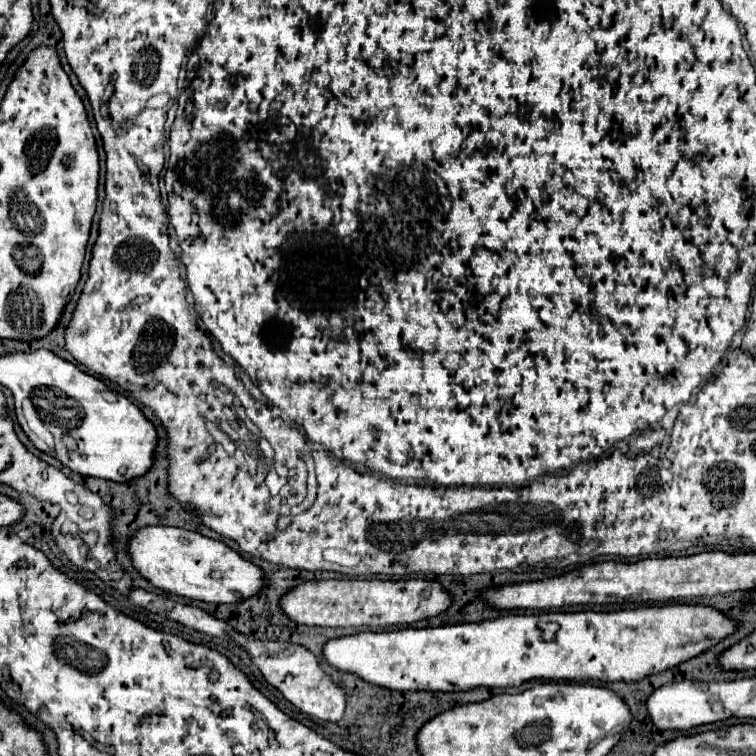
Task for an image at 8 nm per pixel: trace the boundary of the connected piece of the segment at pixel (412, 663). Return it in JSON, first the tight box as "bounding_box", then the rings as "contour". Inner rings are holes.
{"bounding_box":[324,606,736,692],"contour":[[[640,606],[632,610],[614,612],[554,612],[548,616],[500,616],[494,620],[482,620],[474,624],[456,624],[440,628],[402,628],[392,632],[360,632],[352,636],[338,636],[324,644],[324,660],[340,670],[356,674],[358,678],[390,688],[390,690],[442,690],[458,692],[472,690],[476,686],[508,688],[520,686],[522,682],[544,678],[544,680],[600,680],[600,682],[636,682],[650,674],[674,668],[704,650],[712,648],[734,632],[736,624],[722,612],[708,606]],[[538,620],[556,622],[560,628],[556,638],[546,642]]]}

